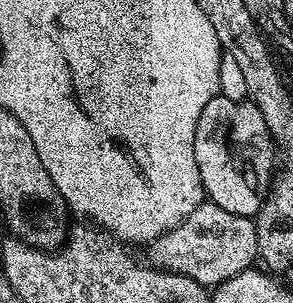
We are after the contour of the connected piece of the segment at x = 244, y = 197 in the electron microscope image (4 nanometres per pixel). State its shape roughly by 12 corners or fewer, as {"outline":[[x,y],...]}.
{"outline":[[218,96],[194,128],[207,201],[260,210],[252,173],[266,120]]}

